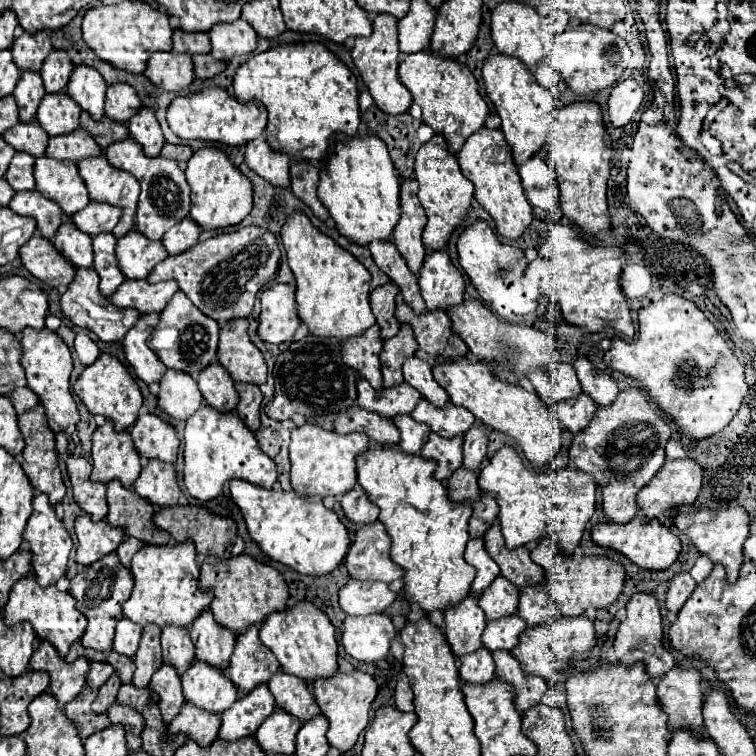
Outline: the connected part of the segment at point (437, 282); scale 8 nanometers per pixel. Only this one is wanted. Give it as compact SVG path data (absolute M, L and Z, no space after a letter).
M446 251L426 255L420 271L420 295L428 311L448 311L464 301L464 279Z

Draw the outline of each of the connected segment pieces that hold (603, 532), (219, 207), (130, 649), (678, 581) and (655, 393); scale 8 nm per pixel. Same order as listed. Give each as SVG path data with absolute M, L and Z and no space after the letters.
M636 517L626 525L614 525L614 523L598 523L592 529L592 541L600 547L614 549L622 555L626 555L634 565L648 571L662 571L668 569L680 553L680 539L664 525L660 525L656 519L644 519Z
M218 149L196 151L188 161L186 181L190 183L190 201L192 201L190 217L204 231L238 225L252 209L252 183Z
M120 619L116 625L116 637L114 637L114 651L126 657L134 657L138 649L142 627L134 625L130 619Z
M678 573L670 581L670 589L666 593L666 609L676 615L686 603L686 599L692 595L694 587L696 587L696 581L690 577L690 573Z
M664 295L660 301L642 307L638 337L634 341L612 339L604 363L608 369L638 381L650 401L694 441L720 433L738 413L748 391L744 367L726 341L692 301L678 295Z

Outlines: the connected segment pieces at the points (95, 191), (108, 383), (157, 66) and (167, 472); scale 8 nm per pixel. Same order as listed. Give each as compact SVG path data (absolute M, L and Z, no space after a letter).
M104 153L96 159L84 159L82 163L78 163L78 171L92 201L110 203L122 209L122 219L112 233L116 235L116 239L126 235L134 227L134 215L140 195L140 185L136 183L136 179L126 171L114 169L110 163L106 163Z
M102 353L94 365L86 367L82 371L82 375L76 379L76 383L72 385L72 389L82 399L88 413L110 419L114 423L116 431L130 429L138 419L138 411L142 407L142 393L134 381L134 377L130 375L130 371L116 357L112 357L108 353Z
M152 53L144 75L168 93L182 93L194 81L192 57L186 53Z
M150 459L134 483L134 491L152 505L172 507L178 503L180 487L176 481L174 465Z

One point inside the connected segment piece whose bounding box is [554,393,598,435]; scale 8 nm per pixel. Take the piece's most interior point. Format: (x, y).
(574, 414)

